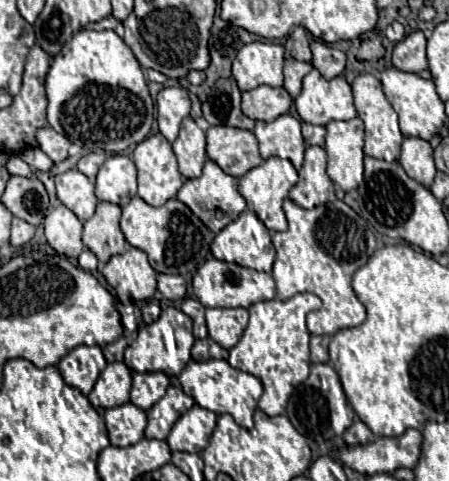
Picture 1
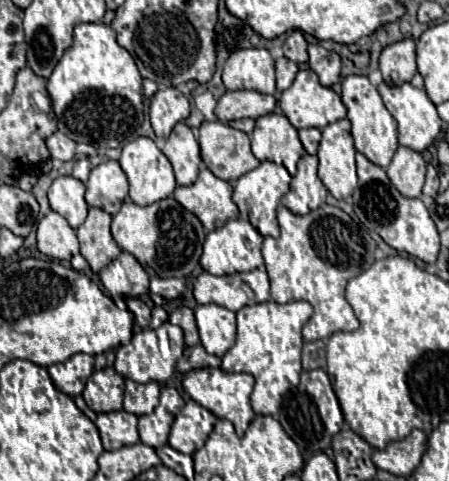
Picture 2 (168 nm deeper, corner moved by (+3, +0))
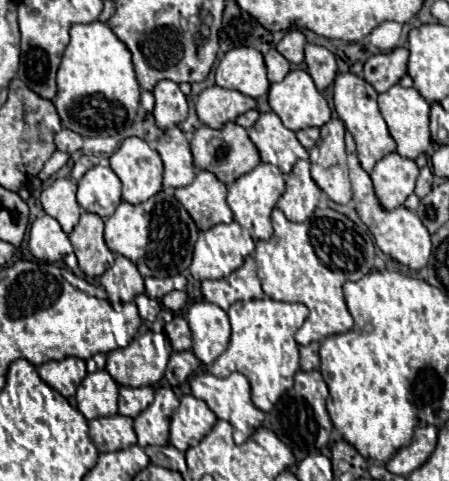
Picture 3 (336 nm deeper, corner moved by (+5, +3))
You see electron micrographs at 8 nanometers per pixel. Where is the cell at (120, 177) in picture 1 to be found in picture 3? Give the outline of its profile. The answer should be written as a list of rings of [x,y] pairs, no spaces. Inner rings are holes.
[[[92,166],[78,182],[76,198],[82,210],[108,218],[122,202],[120,190],[122,182],[110,166]]]

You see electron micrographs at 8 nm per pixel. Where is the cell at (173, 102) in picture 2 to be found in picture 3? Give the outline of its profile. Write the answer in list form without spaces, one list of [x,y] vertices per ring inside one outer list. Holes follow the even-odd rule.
[[[162,80],[156,84],[152,94],[156,98],[156,106],[154,106],[152,116],[154,116],[158,128],[164,130],[168,126],[180,124],[188,116],[186,96],[182,94],[182,90],[178,88],[176,82]]]

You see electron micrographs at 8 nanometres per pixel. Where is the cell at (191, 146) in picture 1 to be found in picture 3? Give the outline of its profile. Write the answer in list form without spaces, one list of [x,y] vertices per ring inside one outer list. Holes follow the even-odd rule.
[[[178,126],[164,130],[156,150],[160,150],[158,154],[164,164],[164,188],[182,188],[194,180],[196,168],[192,166],[190,144]]]

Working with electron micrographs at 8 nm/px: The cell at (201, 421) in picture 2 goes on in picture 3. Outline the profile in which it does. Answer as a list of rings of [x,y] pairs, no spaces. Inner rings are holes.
[[[192,394],[182,396],[180,406],[172,414],[170,424],[170,444],[180,452],[186,452],[190,446],[196,446],[216,424],[214,412]]]

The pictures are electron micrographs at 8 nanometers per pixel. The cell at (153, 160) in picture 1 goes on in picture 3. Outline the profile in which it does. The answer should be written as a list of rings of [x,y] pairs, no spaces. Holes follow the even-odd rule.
[[[126,138],[110,156],[110,168],[122,182],[122,200],[140,204],[162,190],[162,160],[140,138]]]

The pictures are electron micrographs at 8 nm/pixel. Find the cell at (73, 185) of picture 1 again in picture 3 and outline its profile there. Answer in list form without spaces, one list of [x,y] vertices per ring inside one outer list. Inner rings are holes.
[[[56,178],[48,188],[42,190],[40,202],[44,212],[58,220],[66,234],[70,234],[72,228],[78,224],[82,210],[76,202],[76,184],[72,184],[70,180]]]

